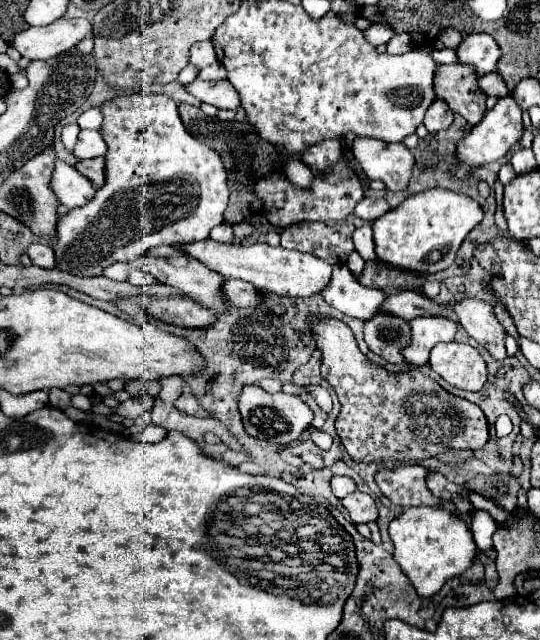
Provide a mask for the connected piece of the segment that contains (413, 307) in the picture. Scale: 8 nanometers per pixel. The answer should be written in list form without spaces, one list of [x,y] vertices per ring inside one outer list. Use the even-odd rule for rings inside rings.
[[[396,292],[396,294],[388,294],[388,302],[384,302],[380,312],[396,314],[398,318],[412,320],[416,316],[440,314],[440,304],[414,292]]]

